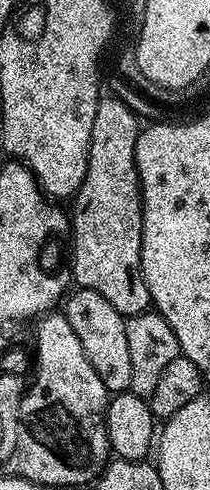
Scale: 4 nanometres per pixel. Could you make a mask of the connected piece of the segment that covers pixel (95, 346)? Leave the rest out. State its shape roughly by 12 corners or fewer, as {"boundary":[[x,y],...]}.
{"boundary":[[99,292],[64,299],[67,324],[110,392],[128,391],[126,315]]}

